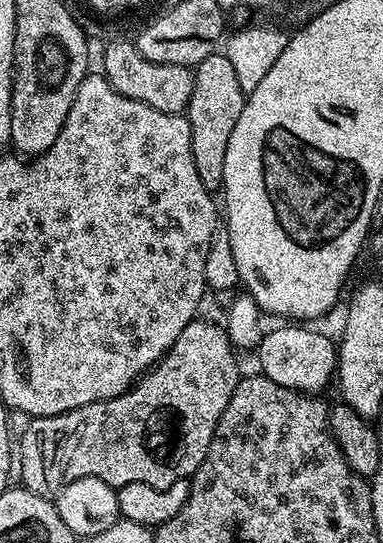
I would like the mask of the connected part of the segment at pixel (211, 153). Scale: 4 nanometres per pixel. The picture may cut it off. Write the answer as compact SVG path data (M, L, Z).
M224 53L205 57L205 61L196 63L193 70L193 97L189 97L185 112L191 134L193 165L197 165L197 177L201 177L201 185L205 185L207 191L215 193L223 186L225 153L229 150L229 137L233 137L237 117L241 117L245 92L237 81L232 62Z

